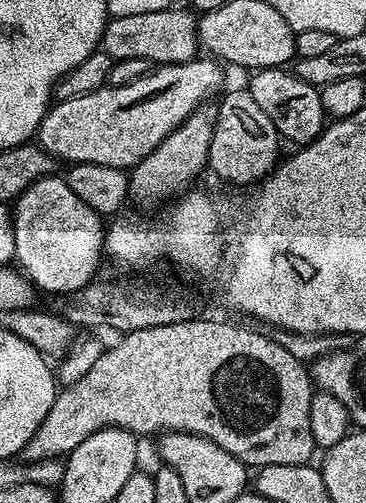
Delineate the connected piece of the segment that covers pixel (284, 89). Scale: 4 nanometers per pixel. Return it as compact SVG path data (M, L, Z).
M287 67L277 69L256 69L250 74L249 92L253 103L269 115L273 127L284 142L292 141L292 146L302 147L316 141L325 128L325 114L319 89L305 83L303 79Z

